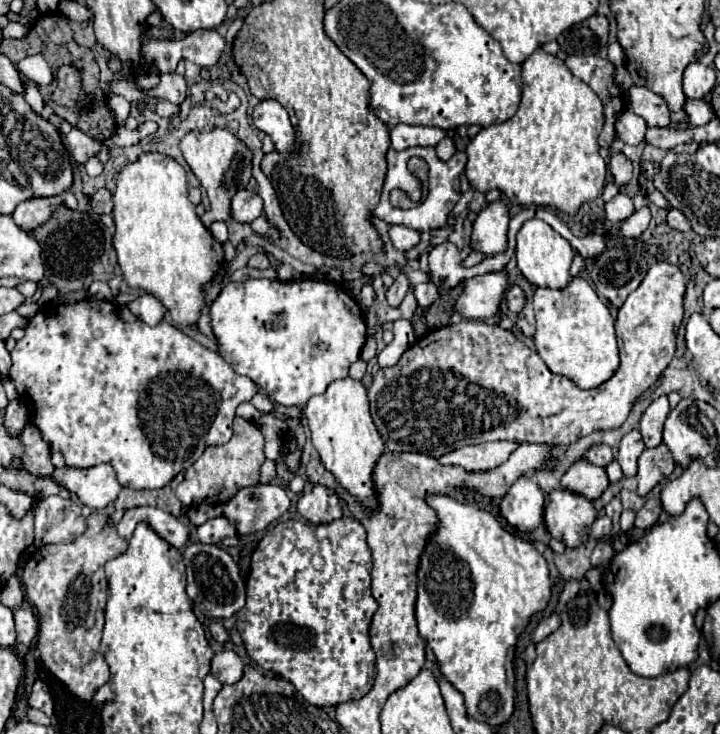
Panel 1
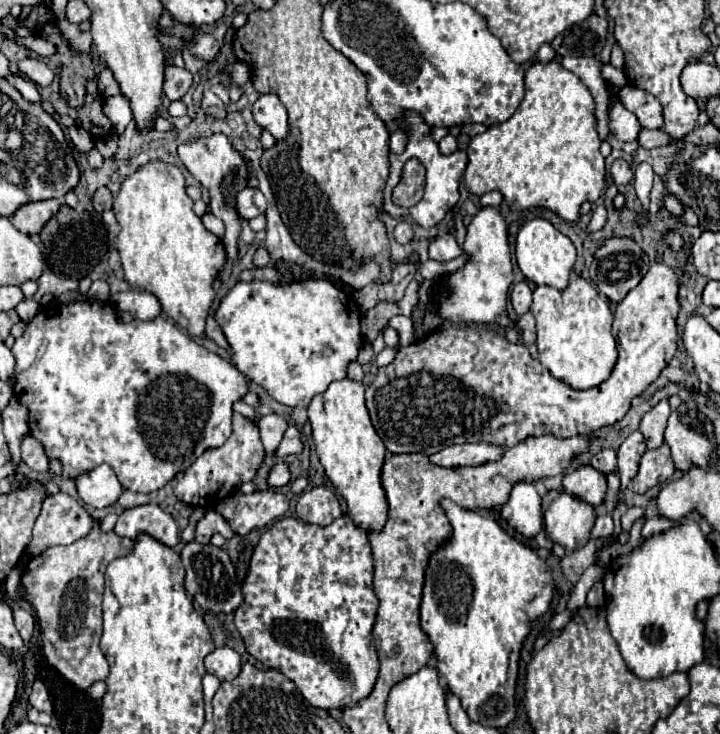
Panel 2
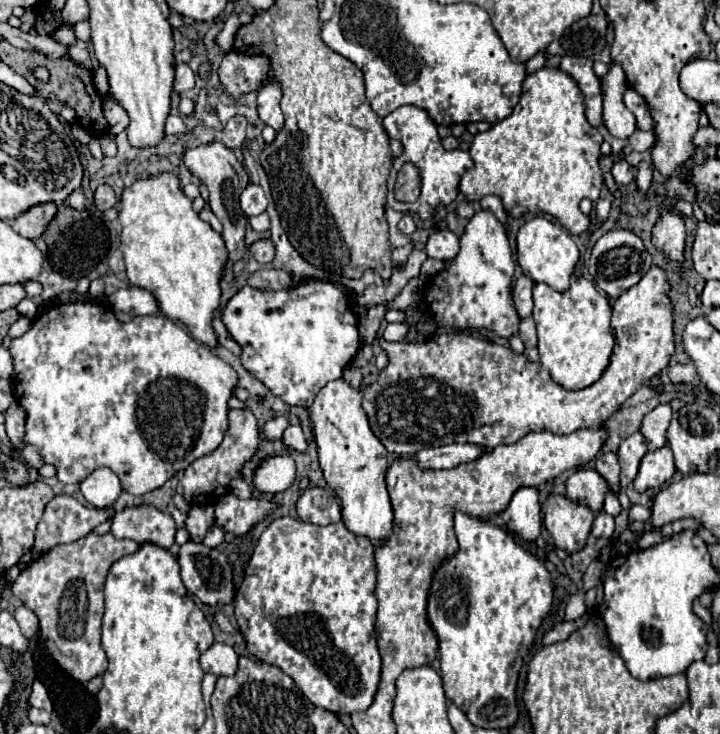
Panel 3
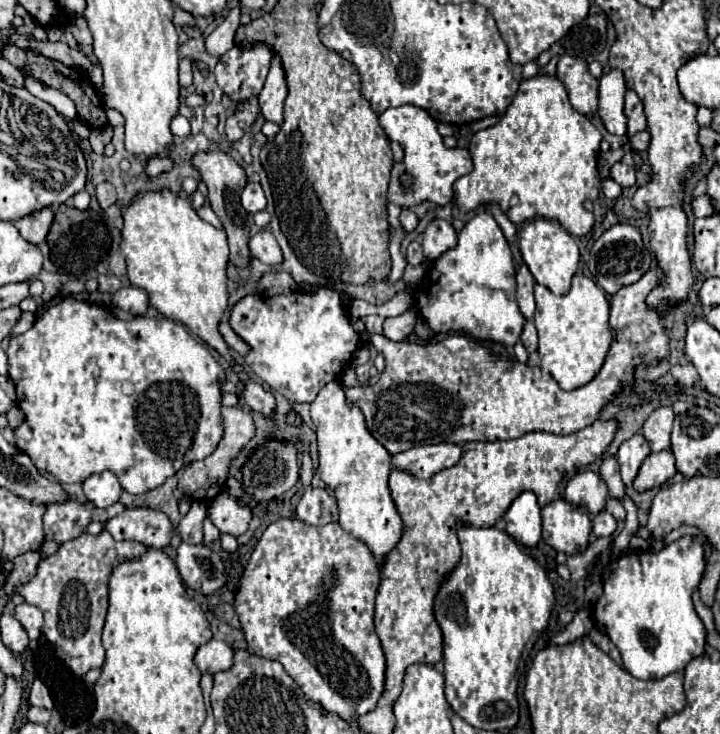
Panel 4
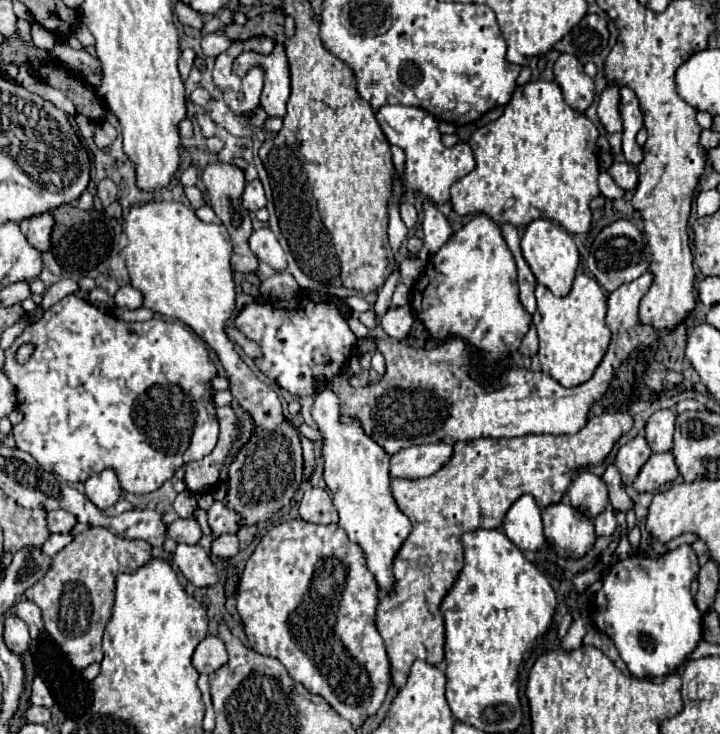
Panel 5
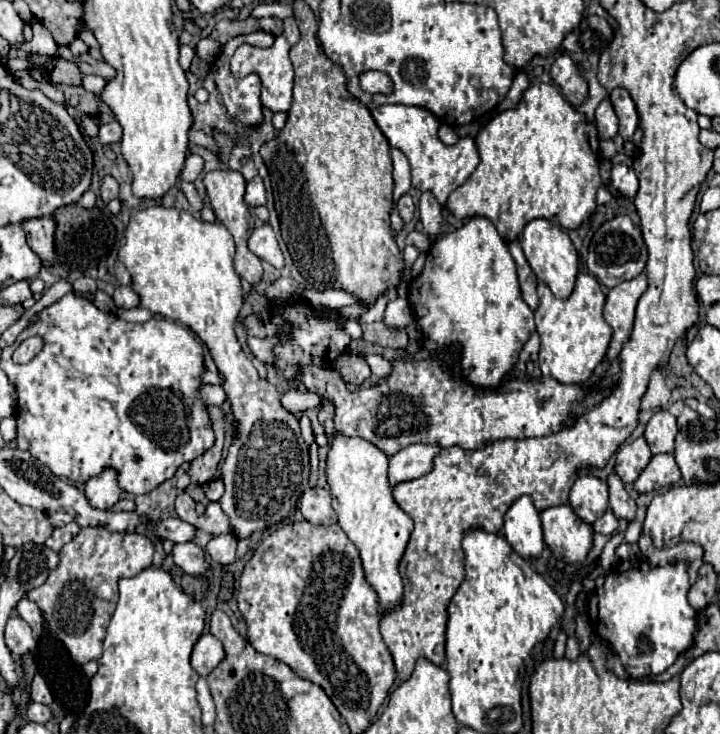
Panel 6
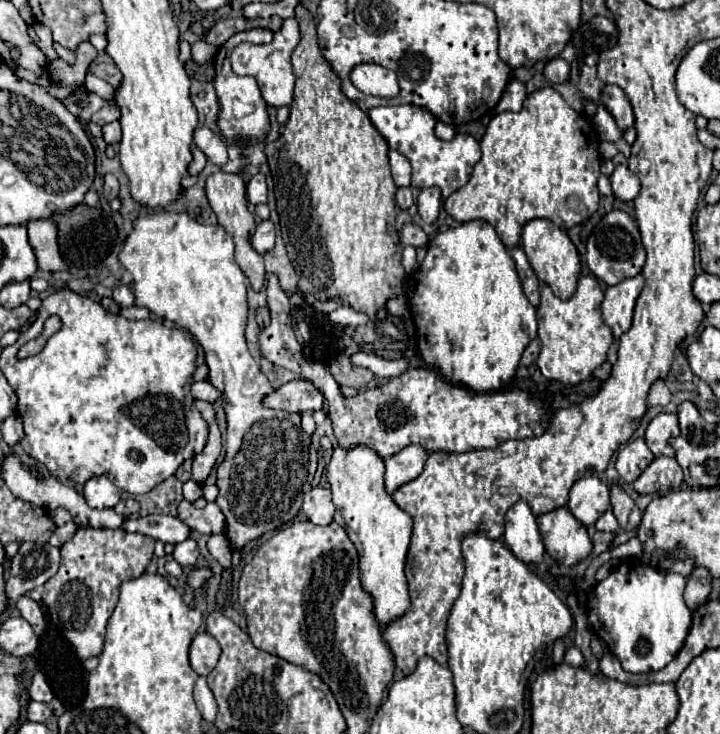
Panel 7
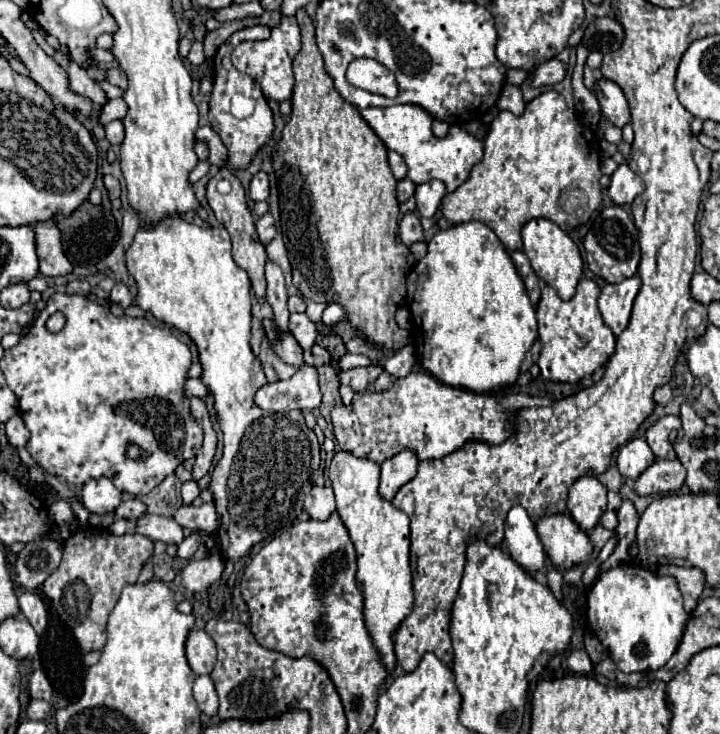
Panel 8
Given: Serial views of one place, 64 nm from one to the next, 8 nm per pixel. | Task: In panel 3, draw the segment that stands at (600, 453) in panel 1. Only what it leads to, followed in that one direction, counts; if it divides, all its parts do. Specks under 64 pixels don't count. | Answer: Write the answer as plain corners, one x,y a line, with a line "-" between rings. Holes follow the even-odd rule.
606,452
606,454
602,454
602,456
596,458
596,472
606,478
606,482
610,484
610,488
614,492
618,492
620,466
618,466
618,456
614,452

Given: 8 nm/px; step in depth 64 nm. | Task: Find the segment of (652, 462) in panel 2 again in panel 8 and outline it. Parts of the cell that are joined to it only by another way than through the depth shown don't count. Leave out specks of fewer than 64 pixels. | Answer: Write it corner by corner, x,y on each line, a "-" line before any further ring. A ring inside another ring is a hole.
654,460
654,464
640,474
634,484
634,490
640,496
676,492
684,484
684,478
686,470
680,460

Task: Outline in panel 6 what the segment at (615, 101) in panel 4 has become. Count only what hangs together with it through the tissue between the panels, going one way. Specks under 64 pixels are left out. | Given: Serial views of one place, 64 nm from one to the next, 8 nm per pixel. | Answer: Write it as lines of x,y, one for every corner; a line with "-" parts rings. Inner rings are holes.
604,98
600,102
600,106
596,108
596,126
602,138
614,138
618,134
618,120
616,120
616,112
612,108
612,102
608,98

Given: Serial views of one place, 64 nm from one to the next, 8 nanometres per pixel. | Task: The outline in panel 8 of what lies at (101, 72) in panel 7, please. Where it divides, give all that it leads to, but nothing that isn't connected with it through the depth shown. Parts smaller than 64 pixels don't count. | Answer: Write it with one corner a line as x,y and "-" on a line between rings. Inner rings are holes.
106,68
106,80
118,88
126,88
126,74
120,68

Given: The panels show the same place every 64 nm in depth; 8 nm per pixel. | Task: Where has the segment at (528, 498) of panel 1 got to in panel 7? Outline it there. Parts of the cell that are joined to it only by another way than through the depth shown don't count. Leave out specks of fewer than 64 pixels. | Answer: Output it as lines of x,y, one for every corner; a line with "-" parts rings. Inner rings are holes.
518,500
506,512
504,542
514,552
514,556
526,564
542,562
544,542
538,530
536,516
528,508
526,500

